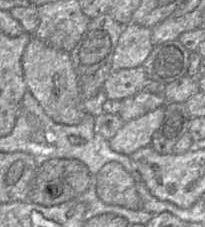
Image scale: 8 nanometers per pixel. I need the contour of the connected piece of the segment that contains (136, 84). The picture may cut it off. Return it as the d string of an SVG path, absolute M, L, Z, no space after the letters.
M143 66L111 71L103 84L103 91L108 99L122 101L145 90L147 79Z

